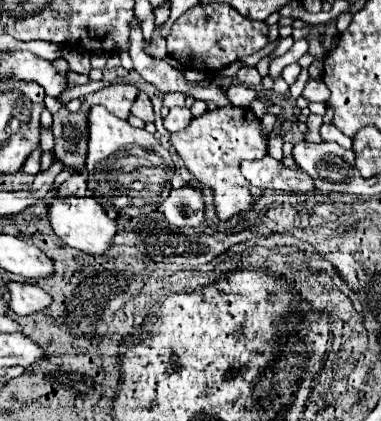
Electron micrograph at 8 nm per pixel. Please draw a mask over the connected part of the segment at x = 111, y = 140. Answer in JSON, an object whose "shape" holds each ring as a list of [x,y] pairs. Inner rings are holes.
{"shape":[[[94,106],[88,114],[90,122],[90,140],[88,140],[88,160],[86,160],[86,170],[88,170],[88,184],[96,182],[98,174],[98,162],[108,160],[106,158],[106,148],[112,146],[124,146],[124,150],[132,146],[140,146],[144,150],[156,152],[158,150],[158,140],[144,130],[132,128],[126,120],[116,118],[102,106]]]}

